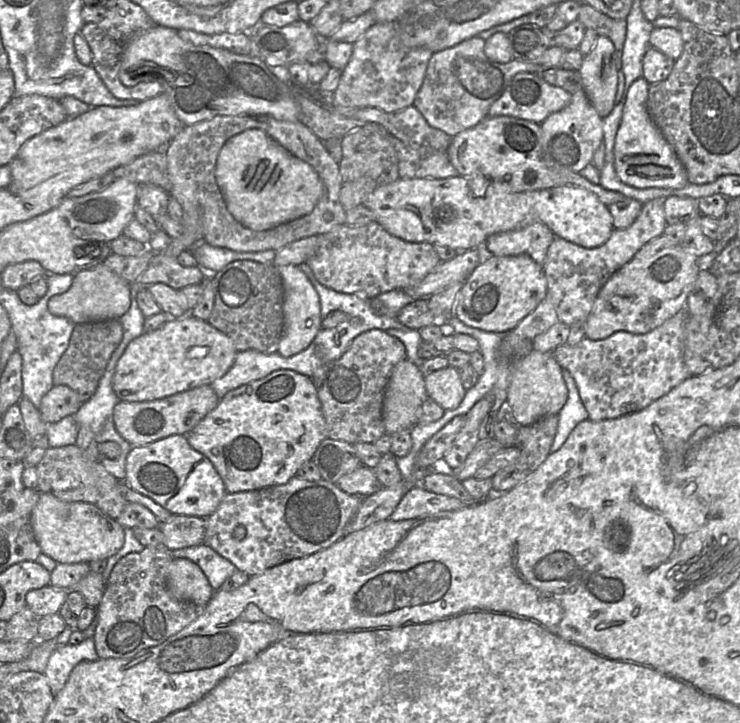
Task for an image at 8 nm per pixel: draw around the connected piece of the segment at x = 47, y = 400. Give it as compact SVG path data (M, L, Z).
M55 385L41 400L39 412L46 424L74 415L83 405L79 394L66 385Z

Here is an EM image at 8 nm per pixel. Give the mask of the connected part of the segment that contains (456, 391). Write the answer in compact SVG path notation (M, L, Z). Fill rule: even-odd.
M451 366L425 376L425 389L444 411L456 409L466 394L458 370Z

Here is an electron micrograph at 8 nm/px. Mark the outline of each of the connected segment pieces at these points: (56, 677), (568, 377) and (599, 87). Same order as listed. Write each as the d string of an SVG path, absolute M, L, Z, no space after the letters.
M85 638L78 645L57 646L51 654L44 675L53 696L64 688L73 668L81 661L95 661L99 659L93 638Z
M562 369L562 373L567 386L568 396L564 406L558 413L558 427L550 448L551 453L562 447L577 424L589 419L588 411L581 401L575 379L566 369Z
M598 36L579 70L583 89L599 116L606 117L615 107L618 84L617 50L606 36Z

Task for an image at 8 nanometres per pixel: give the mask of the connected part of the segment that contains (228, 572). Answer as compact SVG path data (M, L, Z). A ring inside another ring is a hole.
M200 544L172 550L174 558L186 558L196 563L208 578L212 588L218 590L236 570L236 566L211 547Z

